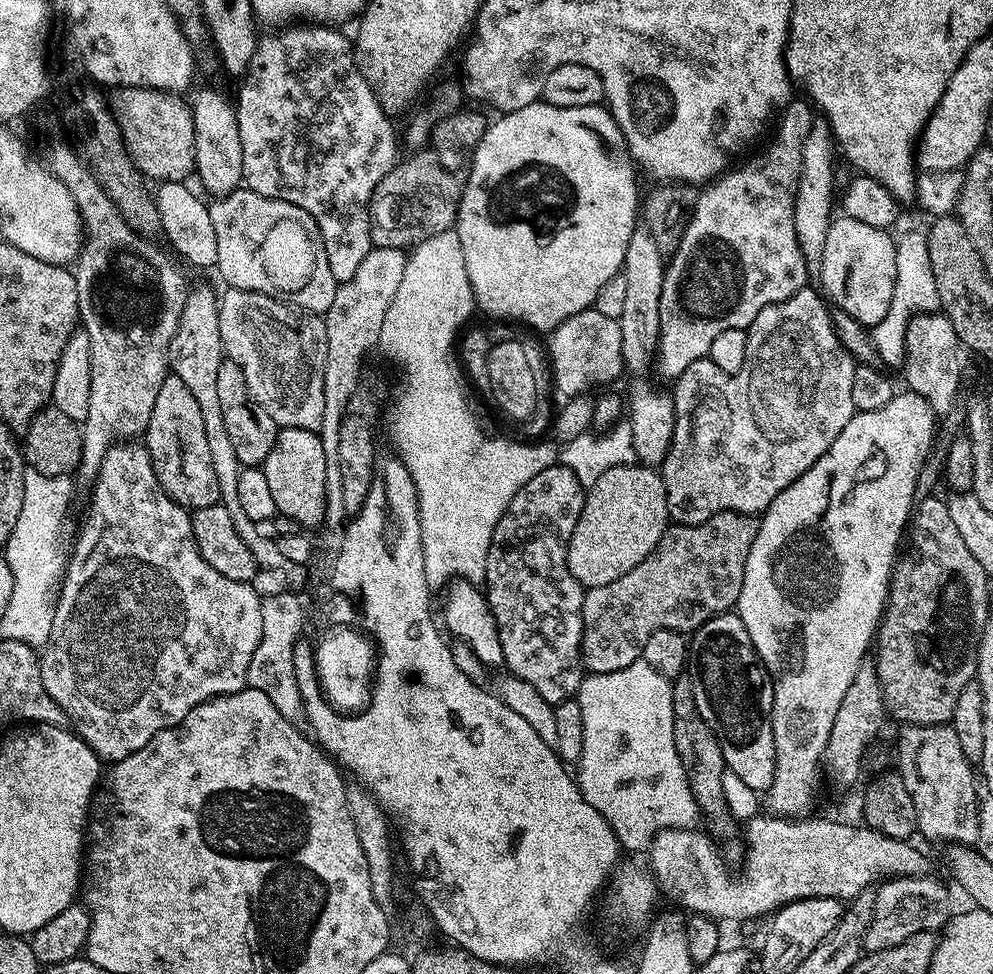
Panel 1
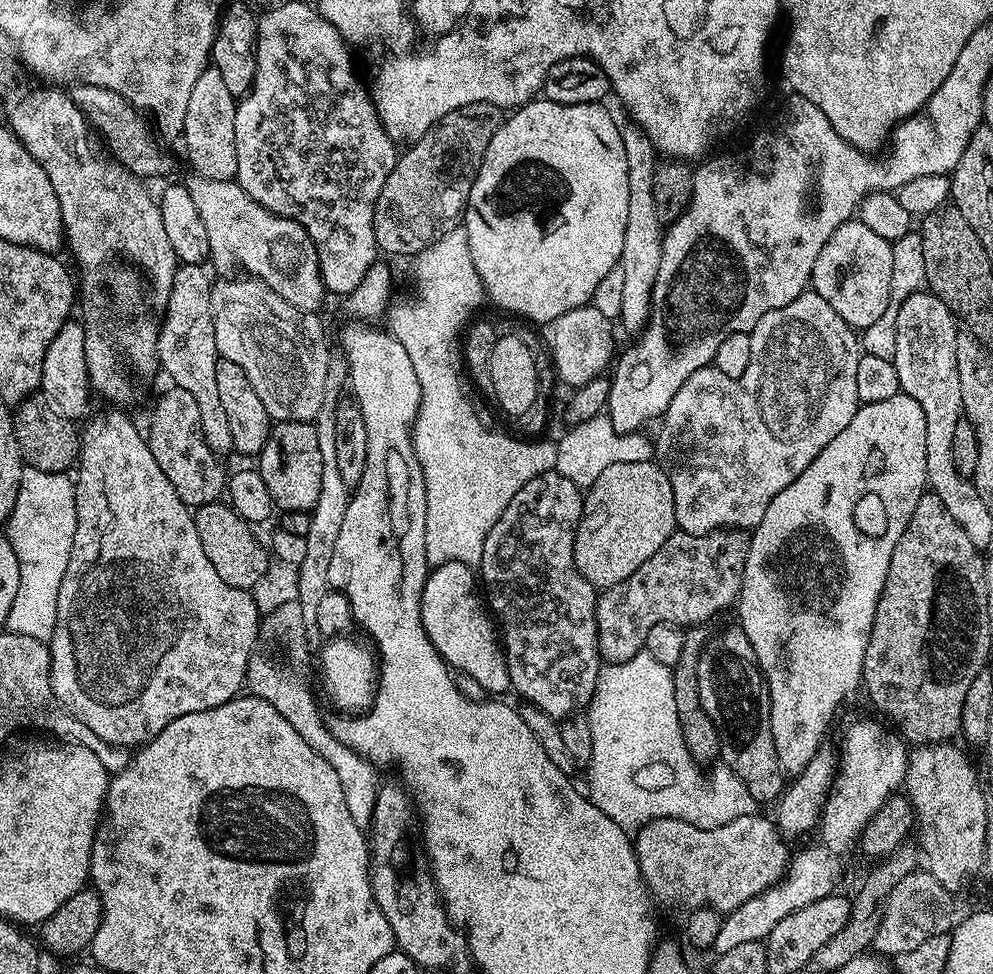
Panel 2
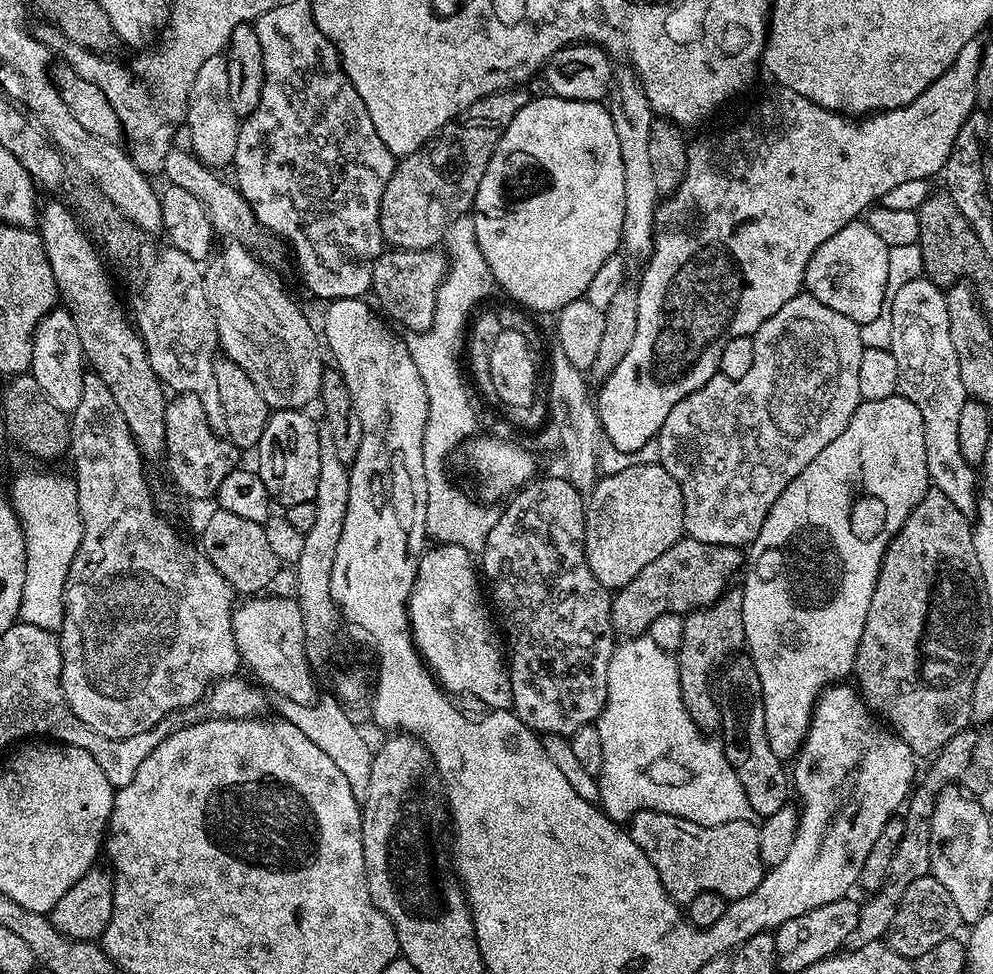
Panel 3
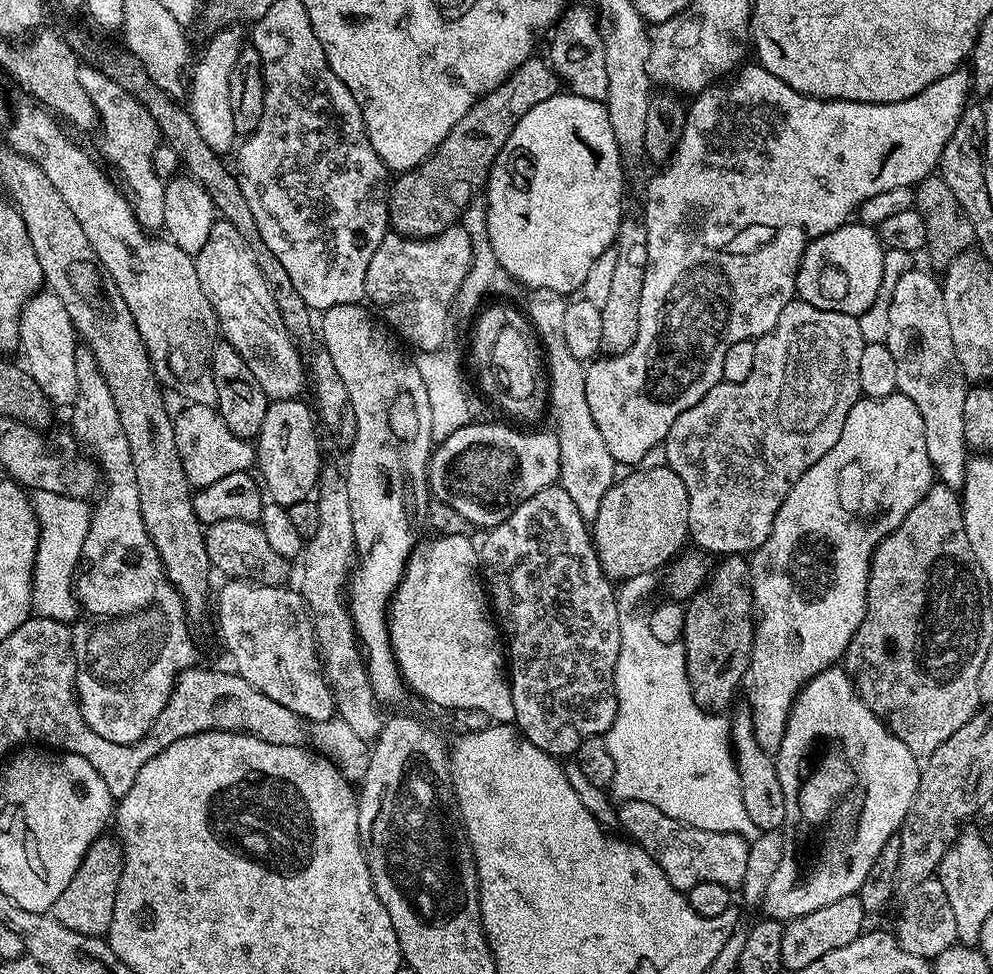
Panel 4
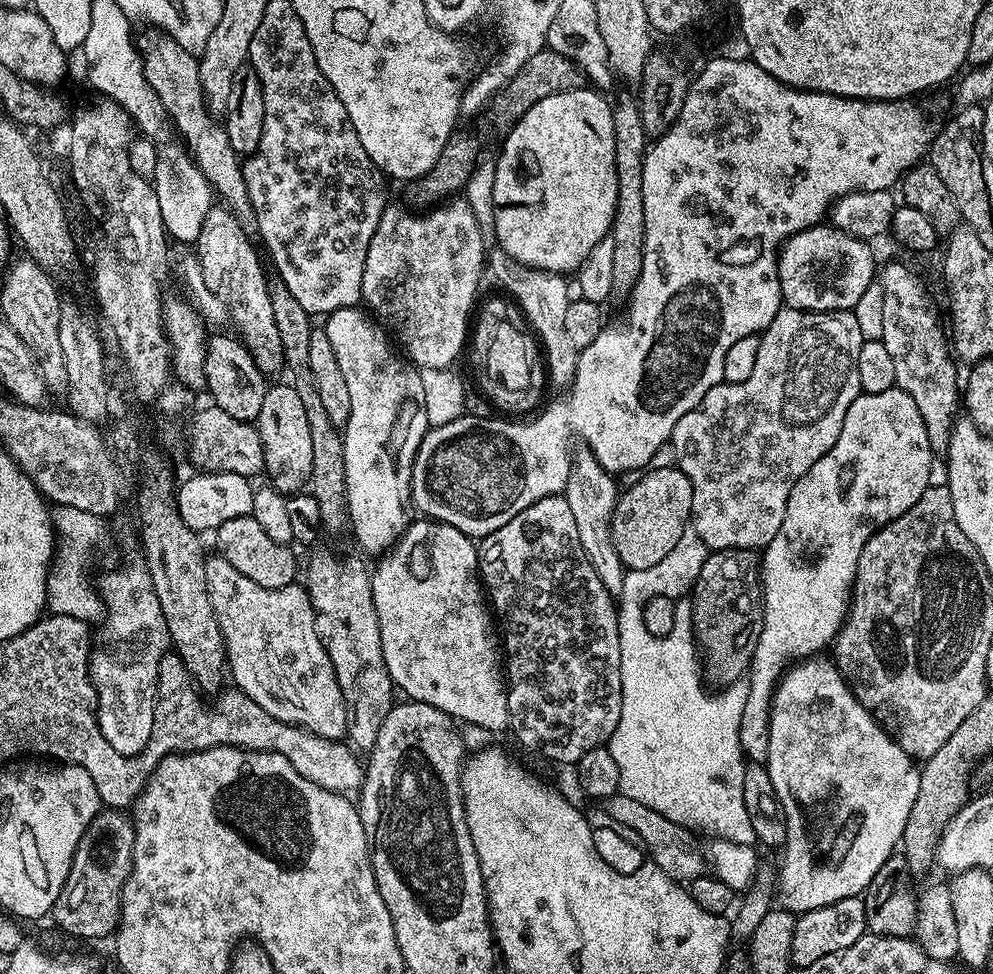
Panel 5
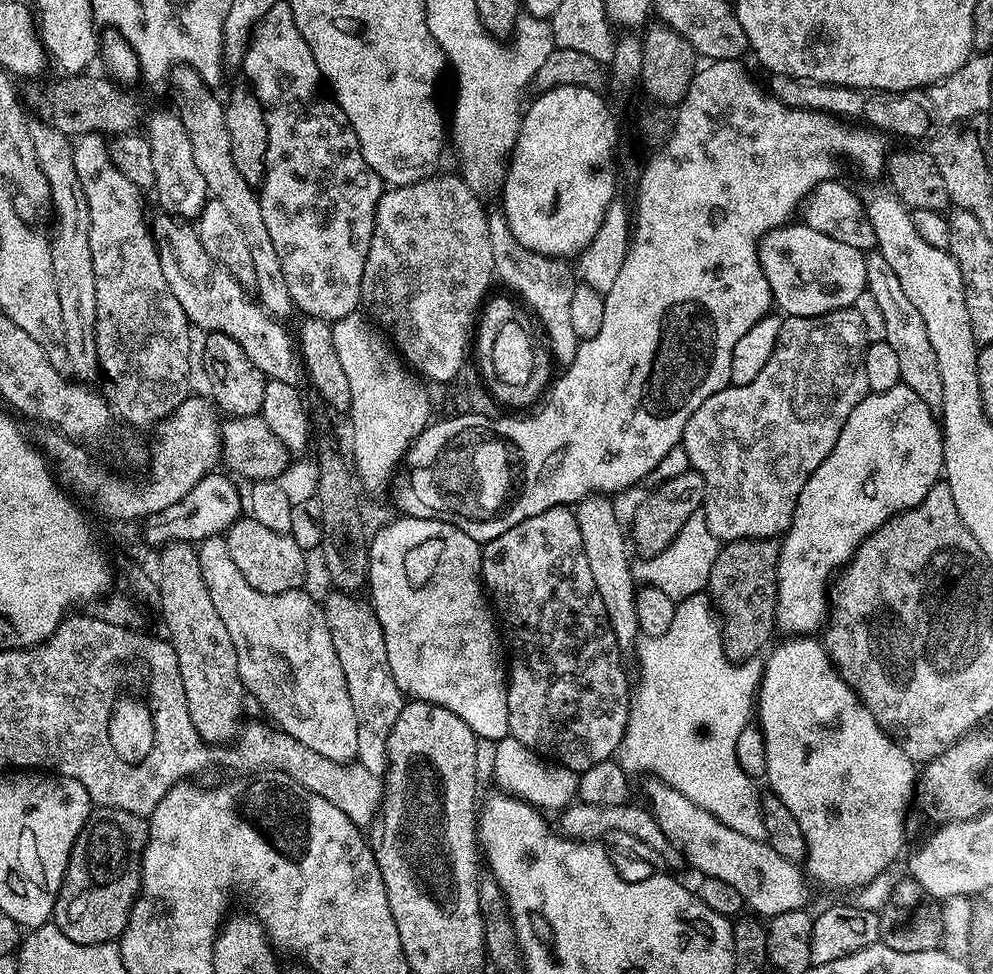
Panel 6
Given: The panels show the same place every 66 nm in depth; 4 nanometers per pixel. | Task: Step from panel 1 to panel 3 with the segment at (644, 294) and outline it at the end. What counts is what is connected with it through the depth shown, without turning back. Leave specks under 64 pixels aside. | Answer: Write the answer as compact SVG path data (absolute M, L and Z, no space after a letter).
M617 71L612 78L612 89L606 97L606 107L614 122L618 150L622 150L622 179L626 206L622 218L622 248L625 253L652 251L652 235L656 233L656 206L661 194L654 186L654 170L650 163L650 130L654 113L639 78L631 71Z

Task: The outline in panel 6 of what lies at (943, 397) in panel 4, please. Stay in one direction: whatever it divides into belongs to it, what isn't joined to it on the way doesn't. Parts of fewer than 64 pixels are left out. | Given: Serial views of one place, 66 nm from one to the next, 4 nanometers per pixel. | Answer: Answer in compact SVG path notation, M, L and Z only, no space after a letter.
M878 254L867 257L866 288L877 300L878 308L885 319L885 340L898 357L901 381L906 386L910 386L910 390L914 390L914 394L918 394L918 398L922 398L930 406L939 405L942 382L938 374L938 364L930 346L930 338L926 338L926 326L918 310L914 310L910 298L906 298L894 270L890 270L890 266L886 266L886 262Z

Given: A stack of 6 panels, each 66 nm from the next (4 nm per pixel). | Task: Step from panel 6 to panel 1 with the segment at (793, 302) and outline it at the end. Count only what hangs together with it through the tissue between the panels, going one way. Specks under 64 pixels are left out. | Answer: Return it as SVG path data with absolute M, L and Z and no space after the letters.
M837 215L826 234L826 246L818 266L823 295L859 324L873 326L881 322L894 298L895 246L891 231L866 226L866 222L858 222L858 218Z

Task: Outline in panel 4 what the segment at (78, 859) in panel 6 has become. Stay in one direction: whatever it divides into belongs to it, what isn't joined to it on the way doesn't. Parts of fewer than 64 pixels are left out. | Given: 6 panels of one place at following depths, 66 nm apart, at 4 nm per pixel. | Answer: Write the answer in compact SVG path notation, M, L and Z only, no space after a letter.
M115 835L99 836L86 850L74 878L70 878L70 886L58 894L58 902L50 909L50 915L66 930L78 930L78 934L104 936L110 922L114 918L114 898L120 889L122 866L124 865L124 851L119 839Z

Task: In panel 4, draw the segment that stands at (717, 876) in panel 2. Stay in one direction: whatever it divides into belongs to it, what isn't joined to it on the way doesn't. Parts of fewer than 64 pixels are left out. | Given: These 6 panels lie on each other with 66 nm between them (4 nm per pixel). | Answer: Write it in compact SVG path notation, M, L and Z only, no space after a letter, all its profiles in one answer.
M625 800L617 807L616 813L620 819L623 835L631 843L637 844L646 854L650 854L650 858L654 858L654 862L658 862L658 866L662 866L662 874L666 874L666 878L670 878L670 882L681 892L686 894L694 886L698 886L698 882L718 882L723 888L729 890L739 889L744 883L750 845L744 837L729 832L711 832L710 830L698 830L694 826L686 826L682 822L662 814L662 810L658 810L658 806L654 806L650 802Z

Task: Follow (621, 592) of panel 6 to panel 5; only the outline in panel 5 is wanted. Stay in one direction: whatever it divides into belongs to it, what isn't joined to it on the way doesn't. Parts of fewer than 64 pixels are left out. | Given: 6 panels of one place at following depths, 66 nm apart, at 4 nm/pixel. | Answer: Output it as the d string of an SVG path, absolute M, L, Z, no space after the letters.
M590 450L577 451L572 457L572 469L568 484L562 495L570 502L570 510L574 514L574 522L578 522L578 538L588 556L590 566L598 578L602 578L602 586L613 594L619 594L624 588L626 569L622 558L618 558L618 550L612 545L612 514L618 499L617 477L607 472L598 462L598 458Z

